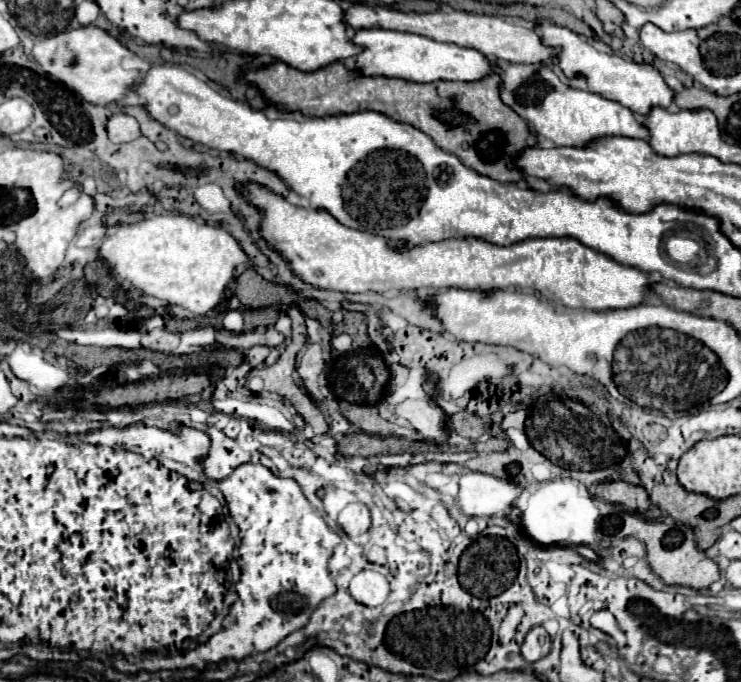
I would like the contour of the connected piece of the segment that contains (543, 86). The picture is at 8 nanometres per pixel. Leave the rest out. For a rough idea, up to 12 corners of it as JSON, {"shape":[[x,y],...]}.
{"shape":[[508,63],[500,99],[554,145],[648,139],[616,101],[550,63]]}

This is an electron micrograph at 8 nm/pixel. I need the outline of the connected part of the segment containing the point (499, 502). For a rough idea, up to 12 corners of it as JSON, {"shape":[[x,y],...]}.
{"shape":[[484,473],[460,477],[460,511],[508,513],[520,487]]}

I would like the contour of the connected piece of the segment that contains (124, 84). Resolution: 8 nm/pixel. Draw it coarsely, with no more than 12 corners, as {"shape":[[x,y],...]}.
{"shape":[[94,25],[40,39],[46,73],[94,105],[140,81],[130,53]]}

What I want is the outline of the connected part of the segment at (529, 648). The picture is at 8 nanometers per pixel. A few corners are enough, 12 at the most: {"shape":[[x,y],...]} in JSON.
{"shape":[[534,627],[522,643],[526,661],[546,657],[552,641],[544,627]]}

